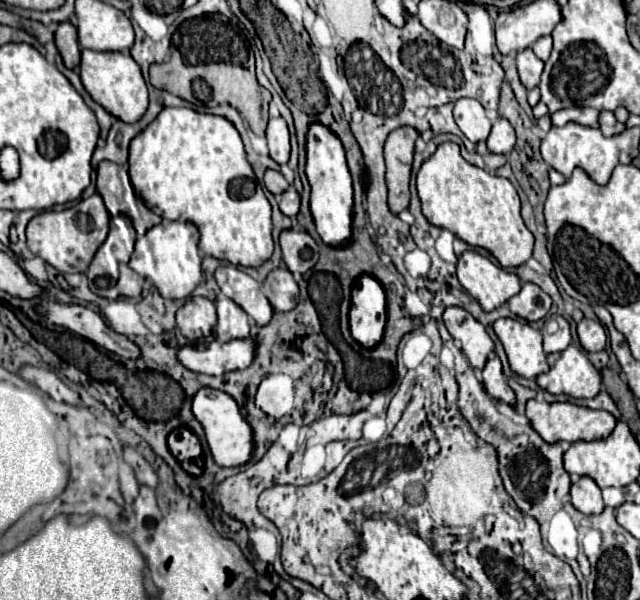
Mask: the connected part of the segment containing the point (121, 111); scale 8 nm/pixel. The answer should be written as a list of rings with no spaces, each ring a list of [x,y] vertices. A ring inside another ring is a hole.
[[[91,49],[81,51],[81,81],[87,93],[97,101],[101,107],[105,107],[113,117],[133,123],[143,117],[147,111],[147,85],[141,75],[139,65],[135,59],[127,53],[121,51],[109,51],[109,53],[99,53]]]

